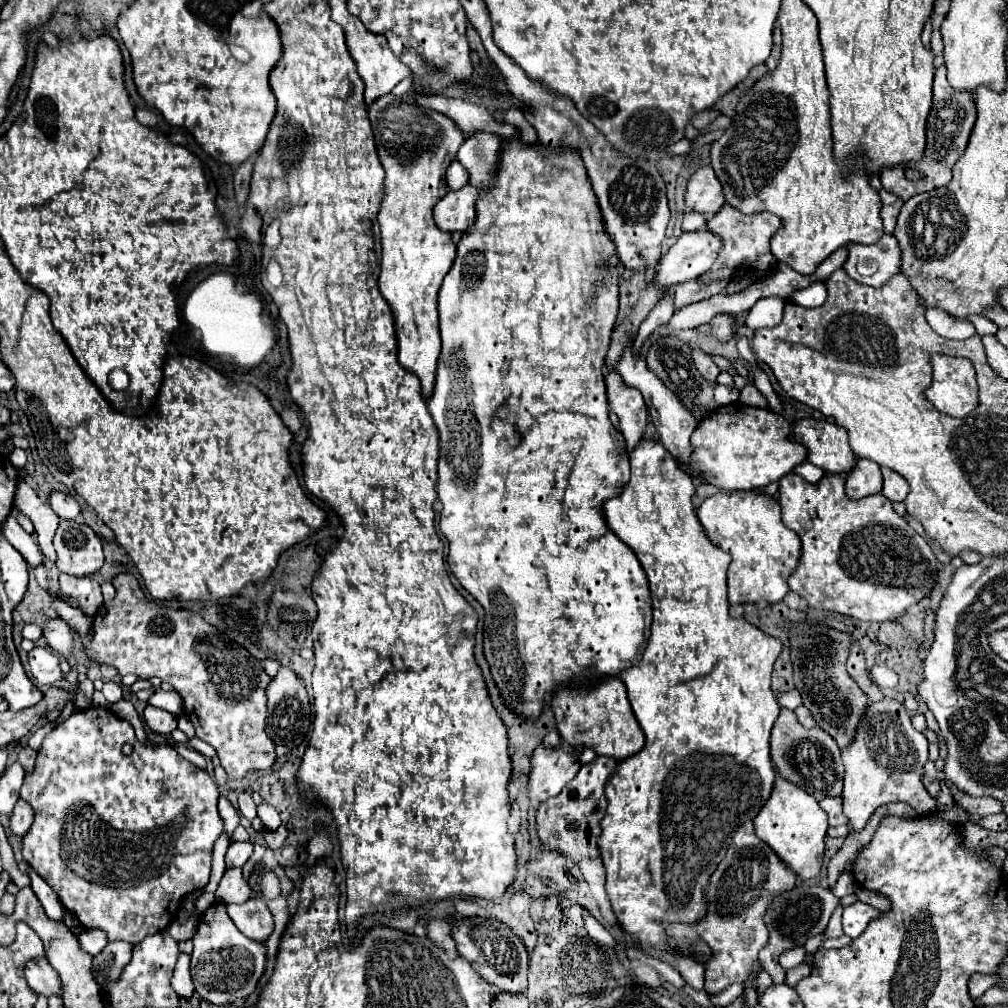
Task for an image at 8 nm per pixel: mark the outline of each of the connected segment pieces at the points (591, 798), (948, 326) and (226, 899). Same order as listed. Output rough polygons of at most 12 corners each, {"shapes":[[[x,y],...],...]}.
{"shapes":[[[597,756],[537,808],[541,844],[599,858],[605,784],[617,760]],[[927,308],[929,326],[953,340],[975,334],[967,320],[955,320],[947,312]],[[242,868],[226,869],[217,900],[241,904],[252,891]]]}

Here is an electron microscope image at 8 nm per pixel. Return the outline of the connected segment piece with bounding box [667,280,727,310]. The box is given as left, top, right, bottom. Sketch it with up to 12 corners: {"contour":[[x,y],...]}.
{"contour":[[687,282],[667,288],[681,310],[725,290],[727,284]]}

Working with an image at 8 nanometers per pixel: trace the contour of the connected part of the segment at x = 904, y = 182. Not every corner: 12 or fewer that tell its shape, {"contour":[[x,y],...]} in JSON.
{"contour":[[945,68],[933,80],[927,148],[913,166],[887,168],[883,188],[909,200],[951,182],[965,152],[975,102],[947,84]]}

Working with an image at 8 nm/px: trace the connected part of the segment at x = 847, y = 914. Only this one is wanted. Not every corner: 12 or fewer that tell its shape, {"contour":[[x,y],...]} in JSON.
{"contour":[[855,902],[843,912],[843,932],[857,938],[879,910]]}

